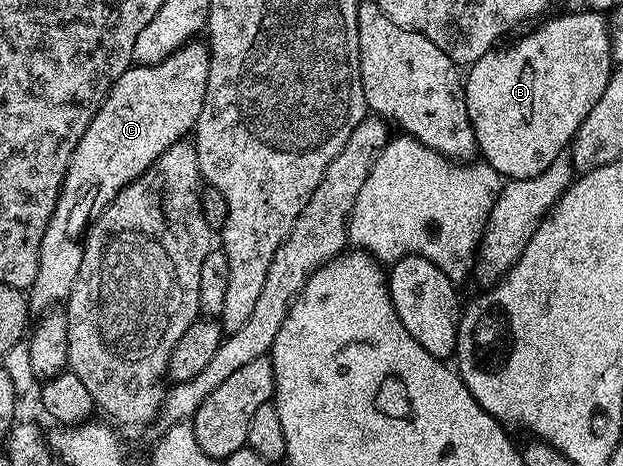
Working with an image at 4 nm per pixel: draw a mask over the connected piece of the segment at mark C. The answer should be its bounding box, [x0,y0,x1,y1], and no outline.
[27,41,209,312]

